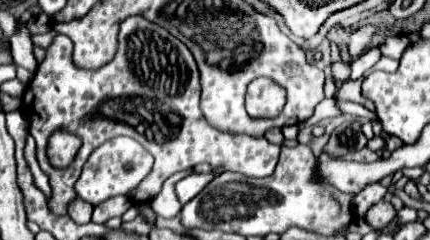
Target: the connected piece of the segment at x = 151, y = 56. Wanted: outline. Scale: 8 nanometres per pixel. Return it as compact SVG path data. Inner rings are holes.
M129 16L121 24L117 56L101 70L77 70L72 52L71 38L61 34L55 36L47 48L43 64L39 64L23 94L23 114L29 122L29 134L37 142L37 162L49 176L53 188L53 198L49 200L53 212L67 212L67 206L73 200L73 186L81 176L81 168L89 154L115 136L137 140L155 158L149 176L129 194L139 204L151 202L171 174L193 168L201 162L257 178L273 174L281 146L247 134L217 130L205 120L199 108L201 84L197 62L189 48L165 28L143 16ZM127 122L135 122L135 128ZM55 128L67 128L73 130L73 134L81 134L83 148L69 170L53 170L45 158L45 142Z

